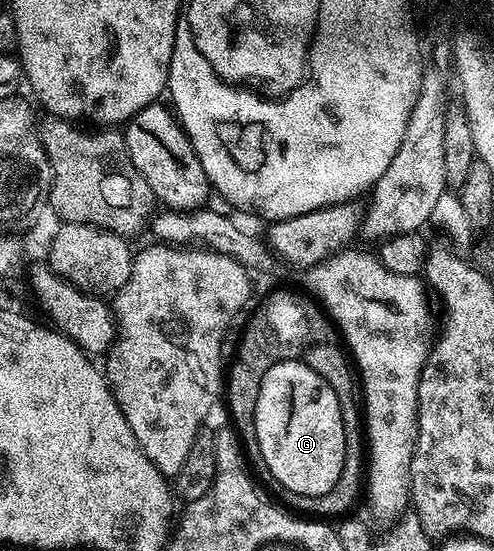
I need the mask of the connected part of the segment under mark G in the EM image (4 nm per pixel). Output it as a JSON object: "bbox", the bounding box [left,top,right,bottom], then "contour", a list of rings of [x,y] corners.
{"bbox":[255,359,345,497],"contour":[[[287,359],[273,365],[261,381],[255,406],[257,445],[277,477],[292,496],[321,497],[337,485],[345,465],[345,429],[337,393],[309,365],[299,359]]]}

